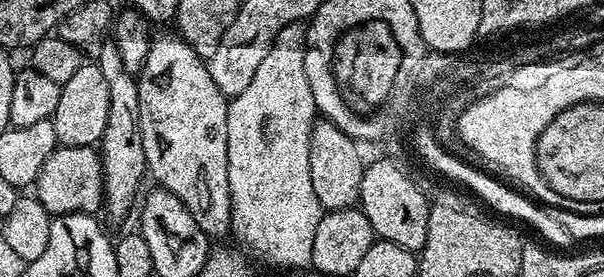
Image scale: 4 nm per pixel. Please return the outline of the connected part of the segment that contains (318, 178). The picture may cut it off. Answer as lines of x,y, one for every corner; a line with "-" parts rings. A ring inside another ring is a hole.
319,118
311,126
309,146
309,182
313,182
313,194
317,194
320,209
336,212
358,205
361,178
365,167
360,141
345,134
336,124

